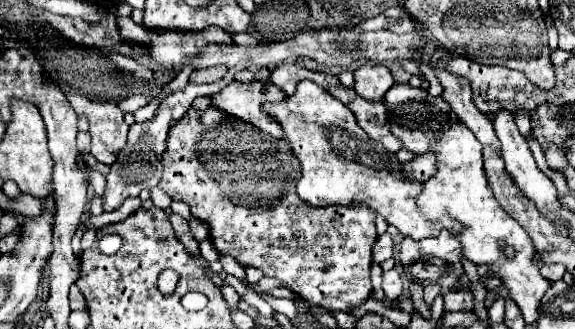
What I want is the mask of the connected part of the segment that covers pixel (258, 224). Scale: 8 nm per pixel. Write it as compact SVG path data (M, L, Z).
M208 107L206 111L194 111L188 109L188 115L184 115L184 119L172 127L170 135L168 135L168 147L164 151L164 173L162 179L158 183L160 189L164 189L174 201L184 201L190 205L190 211L196 219L208 223L210 227L210 239L216 247L218 253L222 255L232 255L240 265L252 265L264 271L266 277L276 277L280 279L286 287L290 287L296 295L300 295L302 299L314 303L314 305L322 305L330 311L344 311L344 313L352 313L354 309L358 309L372 293L372 283L370 283L370 265L372 265L372 245L376 243L376 227L374 227L374 211L368 211L368 207L308 207L298 195L296 195L296 179L298 179L298 167L296 167L296 159L292 159L290 155L290 147L286 147L284 141L274 139L270 135L264 135L262 131L256 131L252 125L240 123L236 119L228 119L228 115Z

